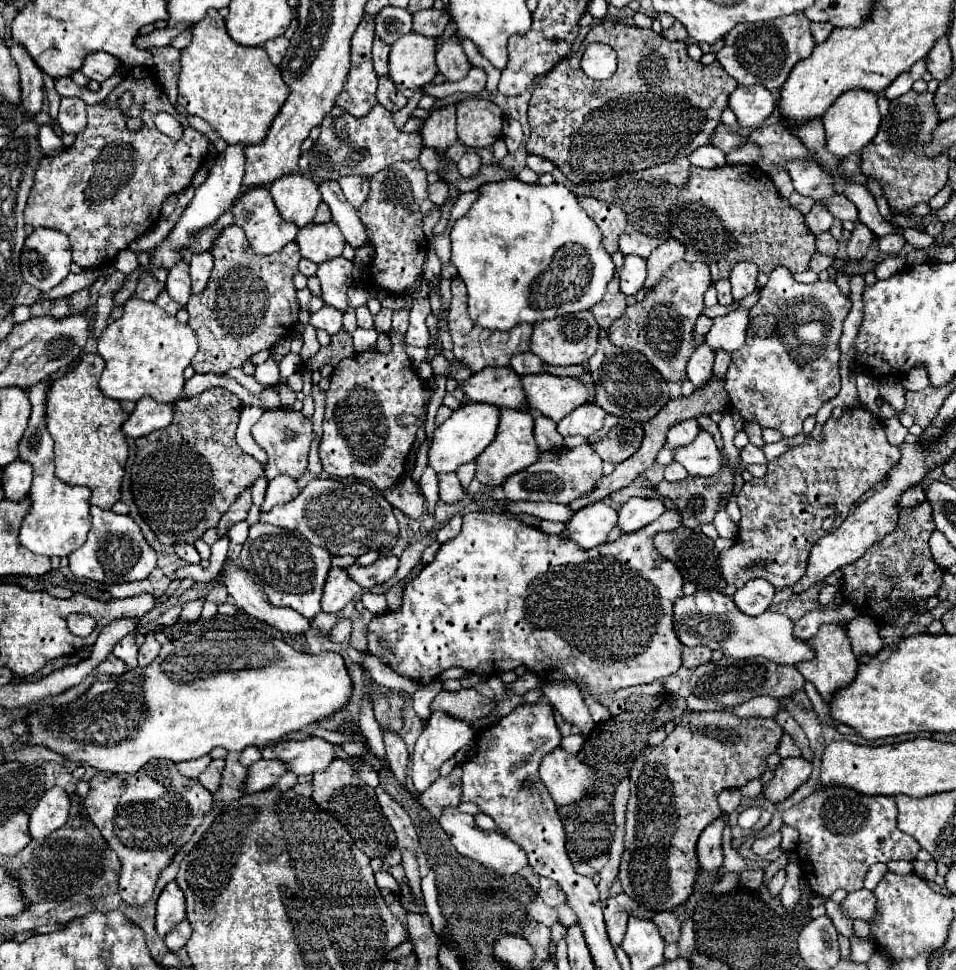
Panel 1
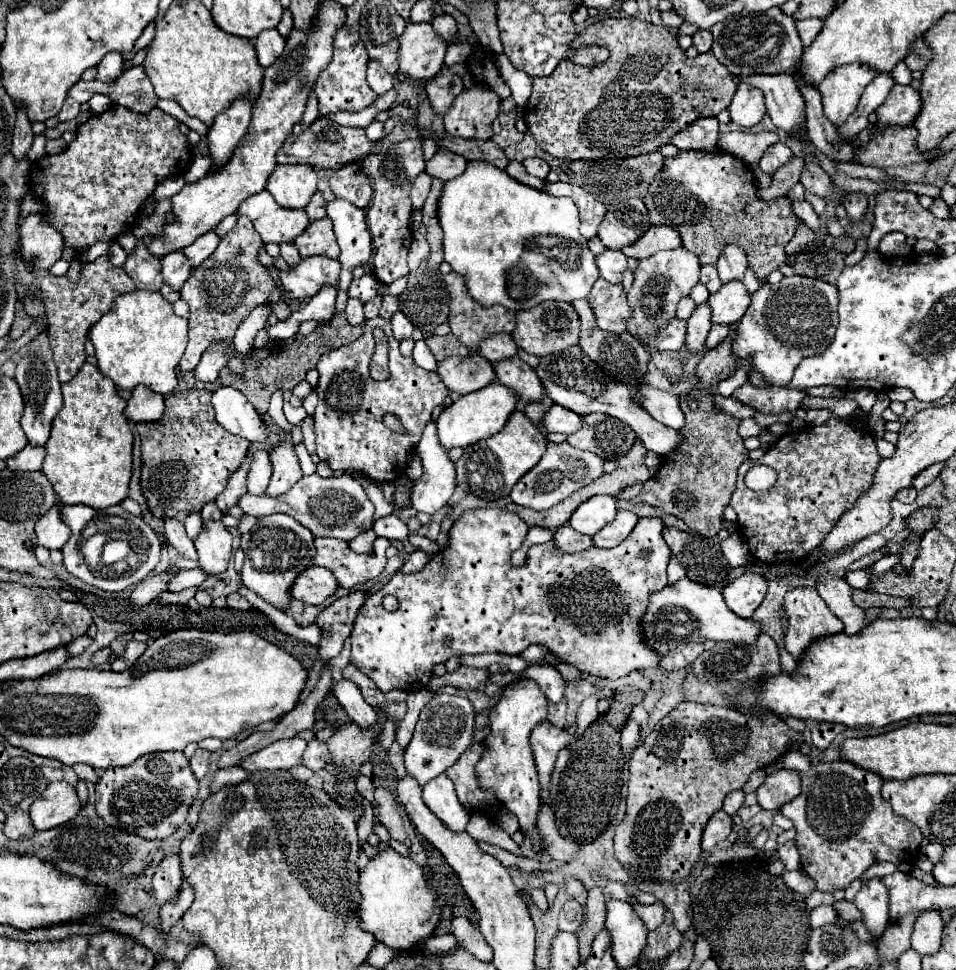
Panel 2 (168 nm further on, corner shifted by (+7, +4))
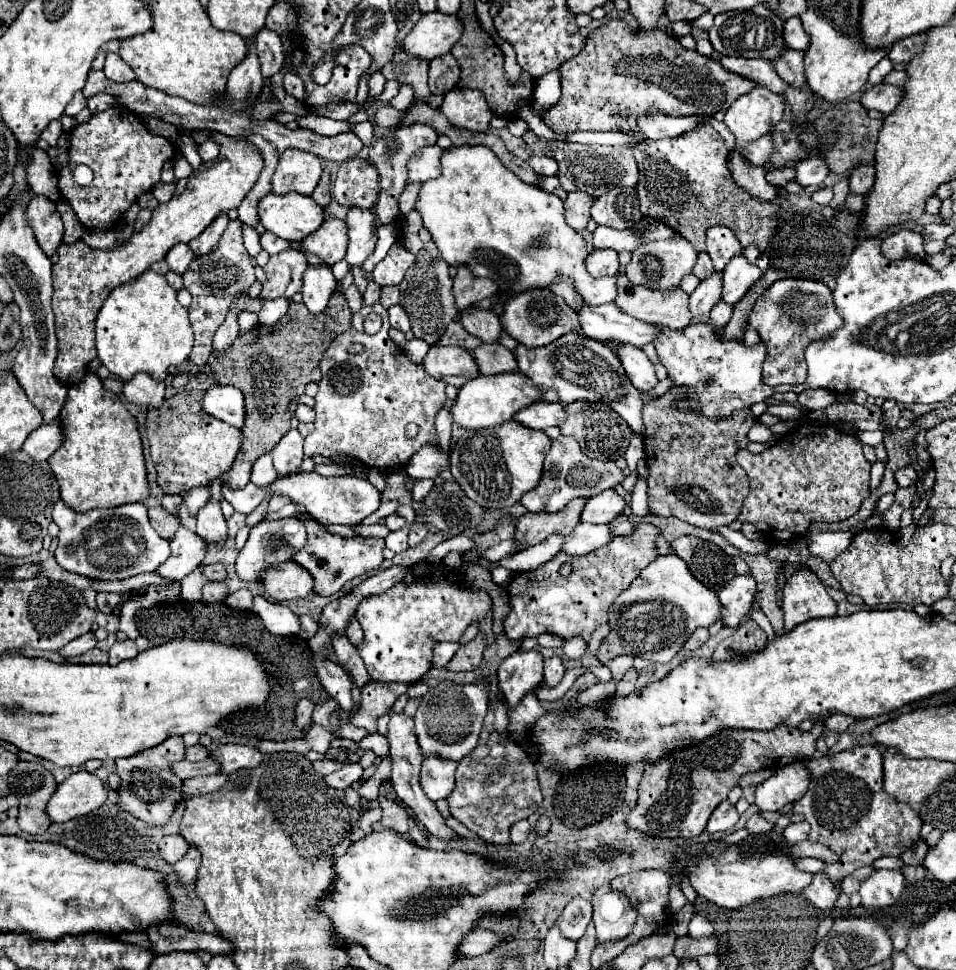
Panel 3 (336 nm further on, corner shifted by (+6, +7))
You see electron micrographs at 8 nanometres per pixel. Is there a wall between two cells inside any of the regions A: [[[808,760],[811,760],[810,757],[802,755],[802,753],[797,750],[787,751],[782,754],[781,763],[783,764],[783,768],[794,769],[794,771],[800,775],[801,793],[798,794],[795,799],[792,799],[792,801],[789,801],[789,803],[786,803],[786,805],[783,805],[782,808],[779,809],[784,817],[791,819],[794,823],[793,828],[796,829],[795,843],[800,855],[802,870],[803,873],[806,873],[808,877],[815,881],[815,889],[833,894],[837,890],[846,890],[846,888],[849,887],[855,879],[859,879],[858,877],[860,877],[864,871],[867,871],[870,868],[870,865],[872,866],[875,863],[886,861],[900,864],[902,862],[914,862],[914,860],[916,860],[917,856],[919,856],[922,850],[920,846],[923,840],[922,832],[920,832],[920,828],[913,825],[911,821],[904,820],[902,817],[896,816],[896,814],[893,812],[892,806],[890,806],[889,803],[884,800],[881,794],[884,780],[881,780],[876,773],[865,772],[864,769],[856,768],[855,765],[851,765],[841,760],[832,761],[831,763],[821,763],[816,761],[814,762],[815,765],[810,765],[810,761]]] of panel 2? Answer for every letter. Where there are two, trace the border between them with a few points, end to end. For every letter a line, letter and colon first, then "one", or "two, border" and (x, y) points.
A: one

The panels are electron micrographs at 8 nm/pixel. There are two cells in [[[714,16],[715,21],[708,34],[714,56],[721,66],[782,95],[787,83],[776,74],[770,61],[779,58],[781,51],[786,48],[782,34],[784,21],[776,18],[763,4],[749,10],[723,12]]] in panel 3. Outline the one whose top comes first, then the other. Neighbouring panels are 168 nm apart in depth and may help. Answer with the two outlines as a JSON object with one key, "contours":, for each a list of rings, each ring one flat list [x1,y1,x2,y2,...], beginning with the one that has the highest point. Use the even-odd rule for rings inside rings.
{"contours":[[[757,4,749,10,729,11,714,15,714,24,709,30,709,38,714,49,714,56,718,58,721,55,739,56,742,58,761,58,767,61,774,60,781,56,781,51,786,48,783,40,783,23,781,18,776,18,775,14,768,10,763,4]],[[721,55,718,58,723,68,753,80,758,85,769,88,776,94,783,94,787,83,770,66,770,61,761,58,742,58]]]}

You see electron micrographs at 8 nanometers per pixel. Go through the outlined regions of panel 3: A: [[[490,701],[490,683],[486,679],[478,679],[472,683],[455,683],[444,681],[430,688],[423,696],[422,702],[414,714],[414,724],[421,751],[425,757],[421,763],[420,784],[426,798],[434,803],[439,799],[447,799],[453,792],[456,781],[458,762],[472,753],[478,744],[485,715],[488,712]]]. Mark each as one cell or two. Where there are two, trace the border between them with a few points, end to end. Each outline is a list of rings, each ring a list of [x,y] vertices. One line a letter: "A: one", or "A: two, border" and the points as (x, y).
A: two, border (425, 756), (427, 754), (435, 754), (444, 759), (452, 759), (457, 762)

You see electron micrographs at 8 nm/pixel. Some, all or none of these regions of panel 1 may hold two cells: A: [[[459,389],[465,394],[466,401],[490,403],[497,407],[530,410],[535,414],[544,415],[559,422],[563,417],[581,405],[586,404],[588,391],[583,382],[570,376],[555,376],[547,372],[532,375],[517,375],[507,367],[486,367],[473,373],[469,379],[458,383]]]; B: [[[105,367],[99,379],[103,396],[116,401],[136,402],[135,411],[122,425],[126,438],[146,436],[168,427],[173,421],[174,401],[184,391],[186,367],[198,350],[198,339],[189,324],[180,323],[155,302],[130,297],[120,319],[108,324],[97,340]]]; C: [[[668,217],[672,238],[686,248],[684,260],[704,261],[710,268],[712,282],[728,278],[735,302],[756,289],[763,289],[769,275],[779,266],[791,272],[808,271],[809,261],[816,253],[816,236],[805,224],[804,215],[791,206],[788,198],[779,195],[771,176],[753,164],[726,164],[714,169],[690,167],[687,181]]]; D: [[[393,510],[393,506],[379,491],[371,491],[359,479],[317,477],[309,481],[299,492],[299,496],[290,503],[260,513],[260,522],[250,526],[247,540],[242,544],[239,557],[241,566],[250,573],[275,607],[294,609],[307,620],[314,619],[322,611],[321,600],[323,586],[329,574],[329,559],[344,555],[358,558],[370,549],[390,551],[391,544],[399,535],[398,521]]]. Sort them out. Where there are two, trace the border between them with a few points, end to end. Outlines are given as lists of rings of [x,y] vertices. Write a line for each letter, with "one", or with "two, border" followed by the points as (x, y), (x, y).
A: two, border (520, 376), (520, 384), (527, 408)
B: two, border (136, 402), (147, 395), (159, 402), (173, 403)
C: two, border (728, 277), (728, 273), (740, 261), (750, 261), (757, 268), (756, 288)
D: two, border (260, 522), (275, 524), (289, 530), (295, 529), (313, 544), (324, 547), (332, 555)

